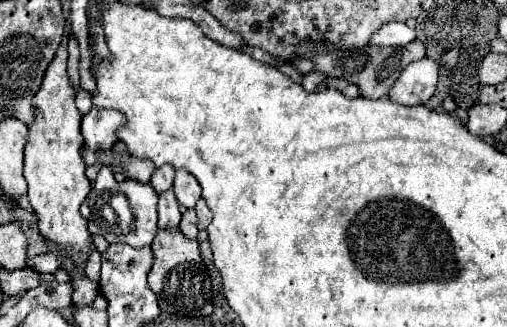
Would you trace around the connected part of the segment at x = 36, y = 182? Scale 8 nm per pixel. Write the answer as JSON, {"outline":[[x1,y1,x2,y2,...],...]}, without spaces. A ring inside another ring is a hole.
{"outline":[[66,32,63,35,59,51,49,69,45,71,41,89,33,99,37,119,29,125,25,145,25,179,29,185,27,197,33,213,37,215,39,233,45,237,45,241,65,251,77,265,77,273,71,275,69,283,73,285,73,307,81,309,93,307,93,301,99,295,99,285,83,273,83,267,91,251,91,233,87,229,87,219,83,219,79,213,79,207,89,195,91,183,85,177,85,163,79,153,79,149,83,147,83,137,79,131,81,113,75,107,75,93,67,77,67,34]]}

